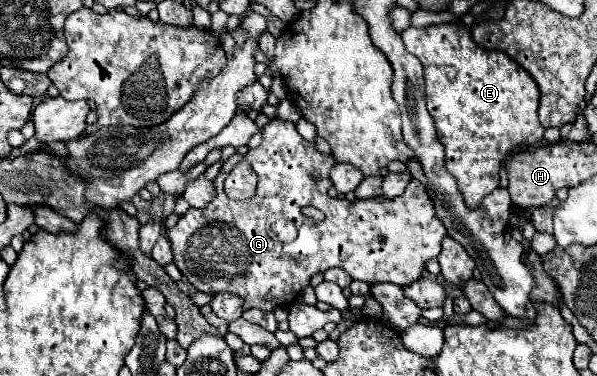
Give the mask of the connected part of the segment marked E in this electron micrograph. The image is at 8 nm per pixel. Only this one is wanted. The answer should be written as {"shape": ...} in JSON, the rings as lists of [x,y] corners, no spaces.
{"shape":[[[460,24],[406,28],[404,46],[424,66],[426,106],[436,120],[438,138],[446,152],[446,170],[456,178],[468,208],[476,210],[484,196],[498,188],[498,172],[504,156],[520,146],[544,140],[538,120],[538,86],[512,58],[498,50],[484,50],[472,42],[470,30]]]}

